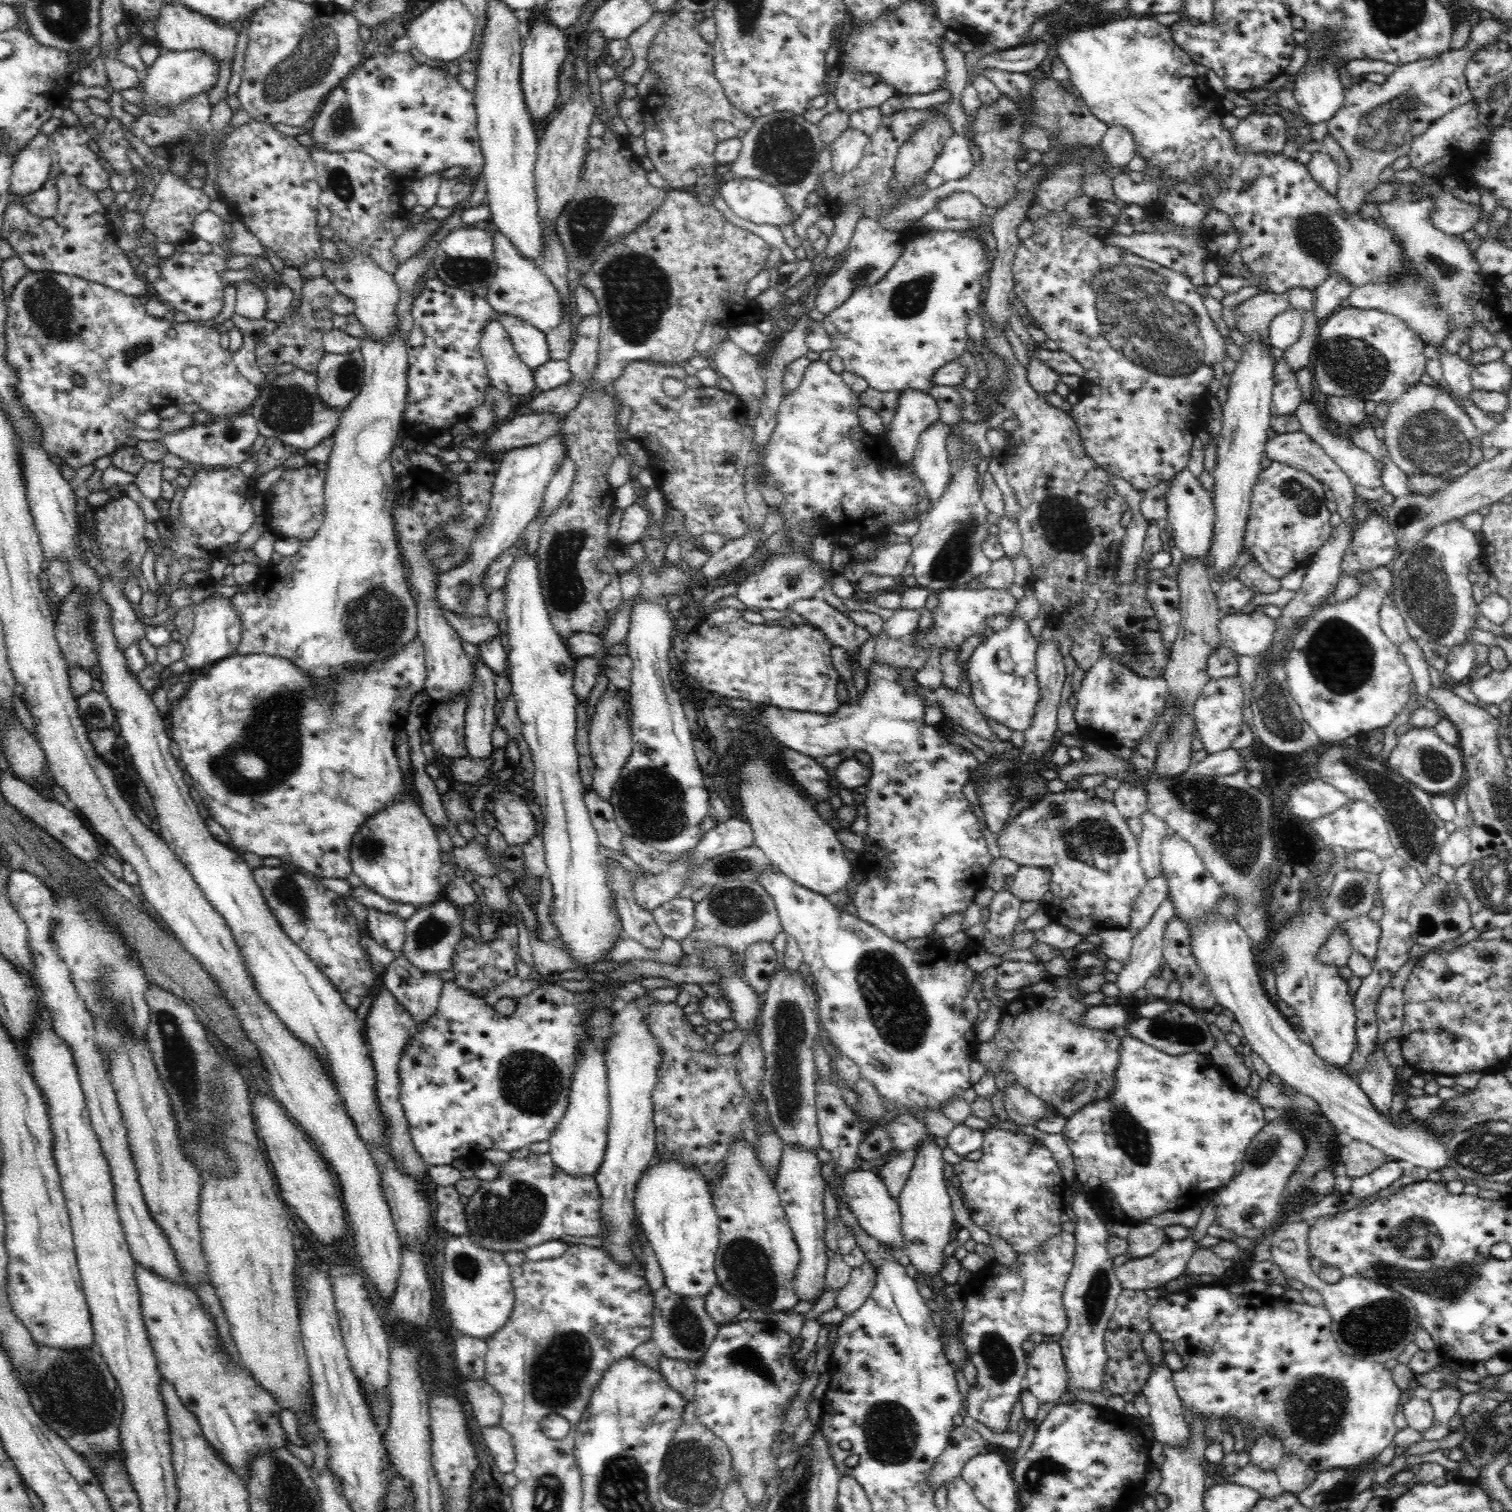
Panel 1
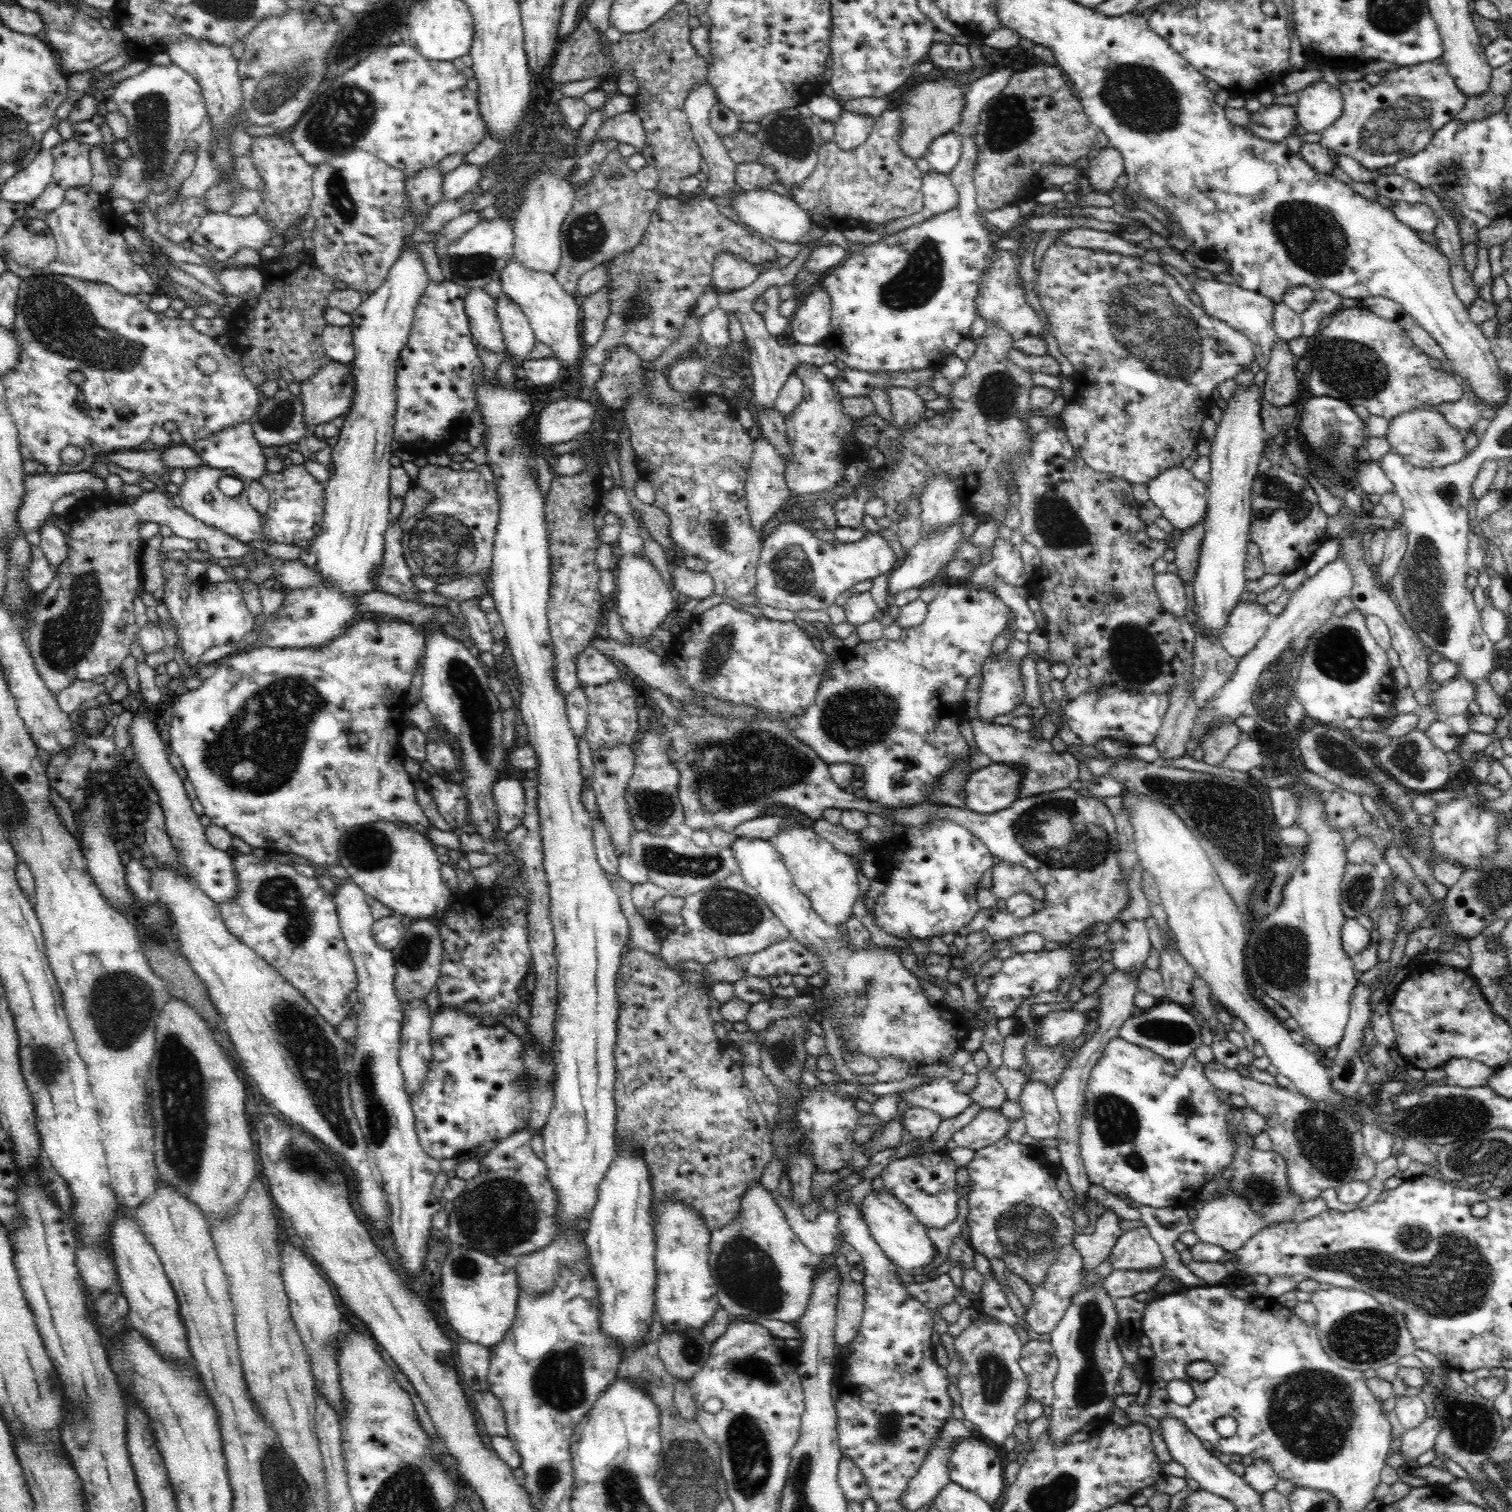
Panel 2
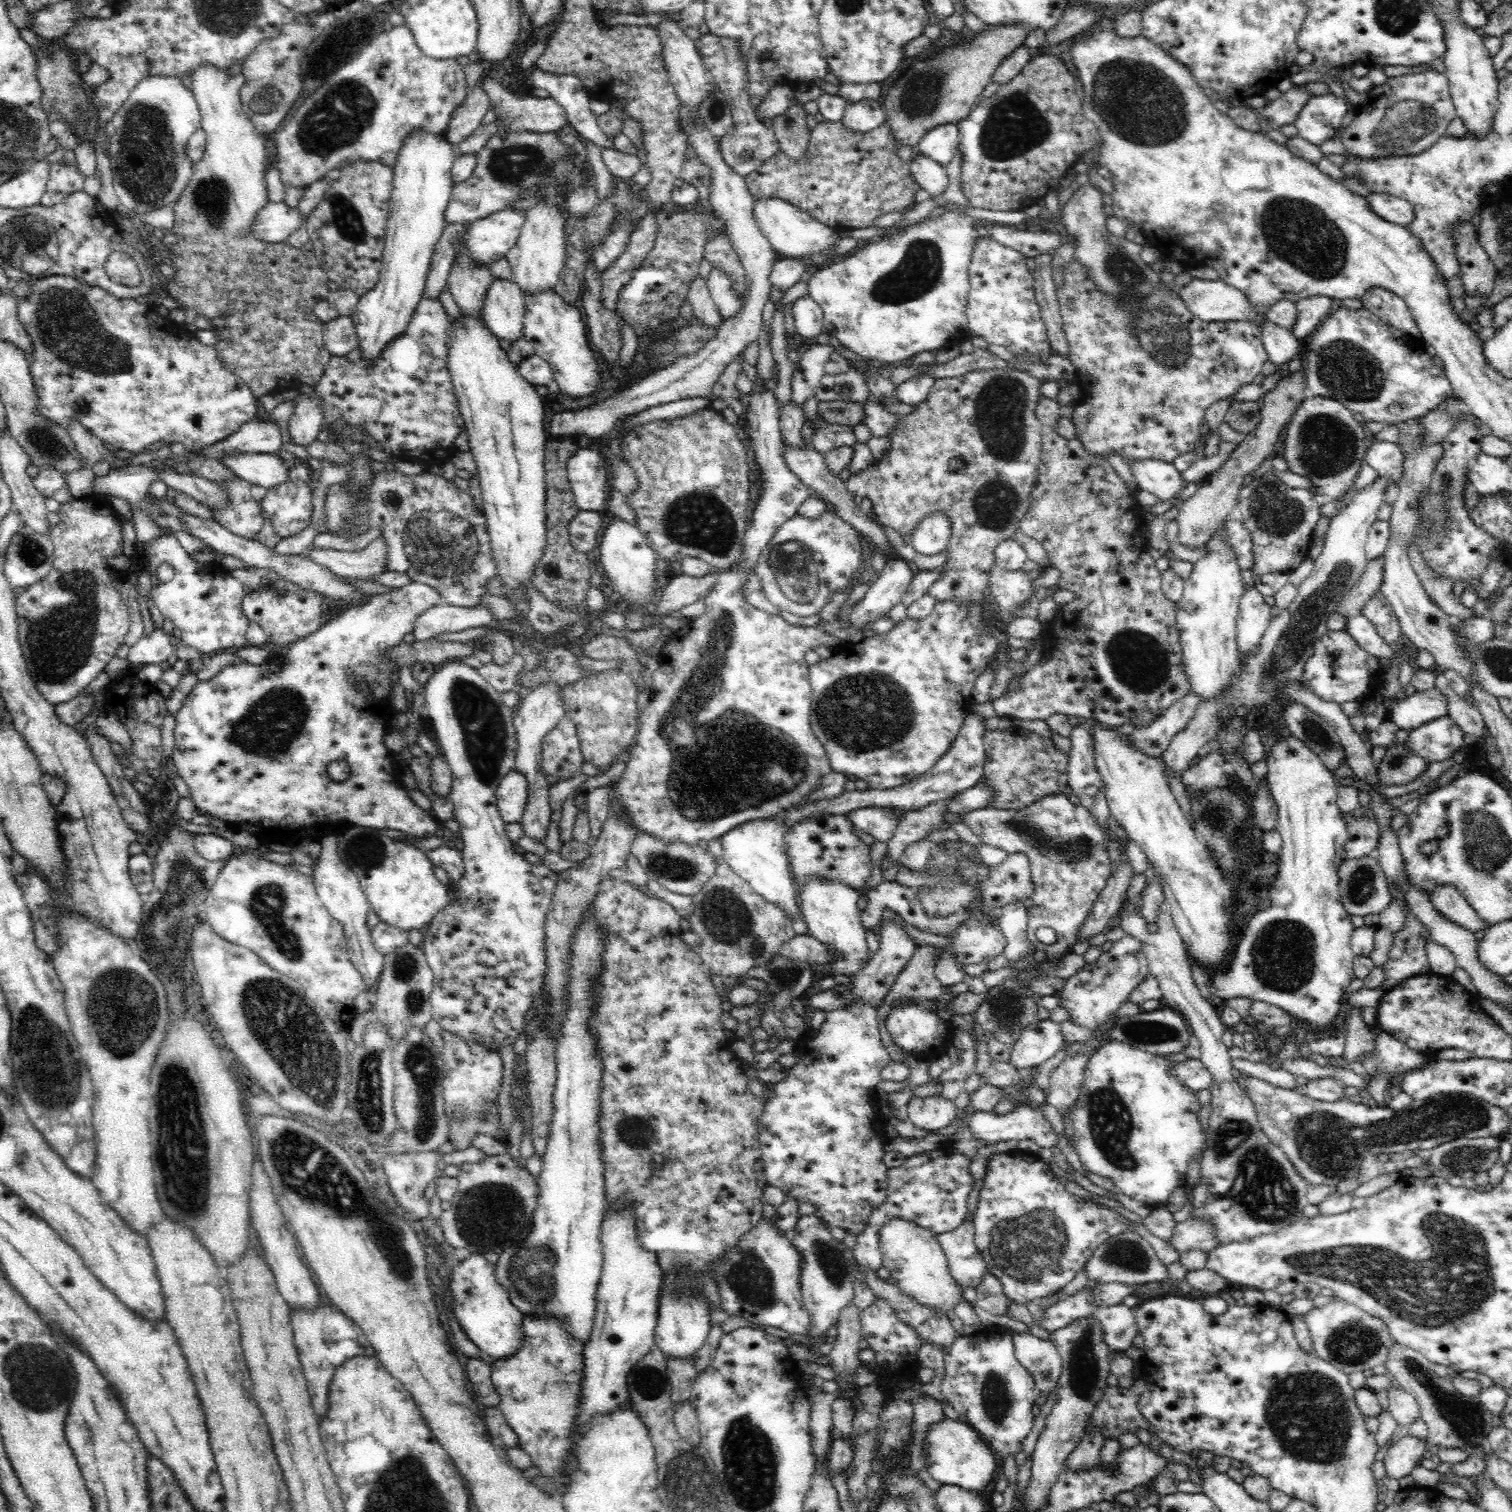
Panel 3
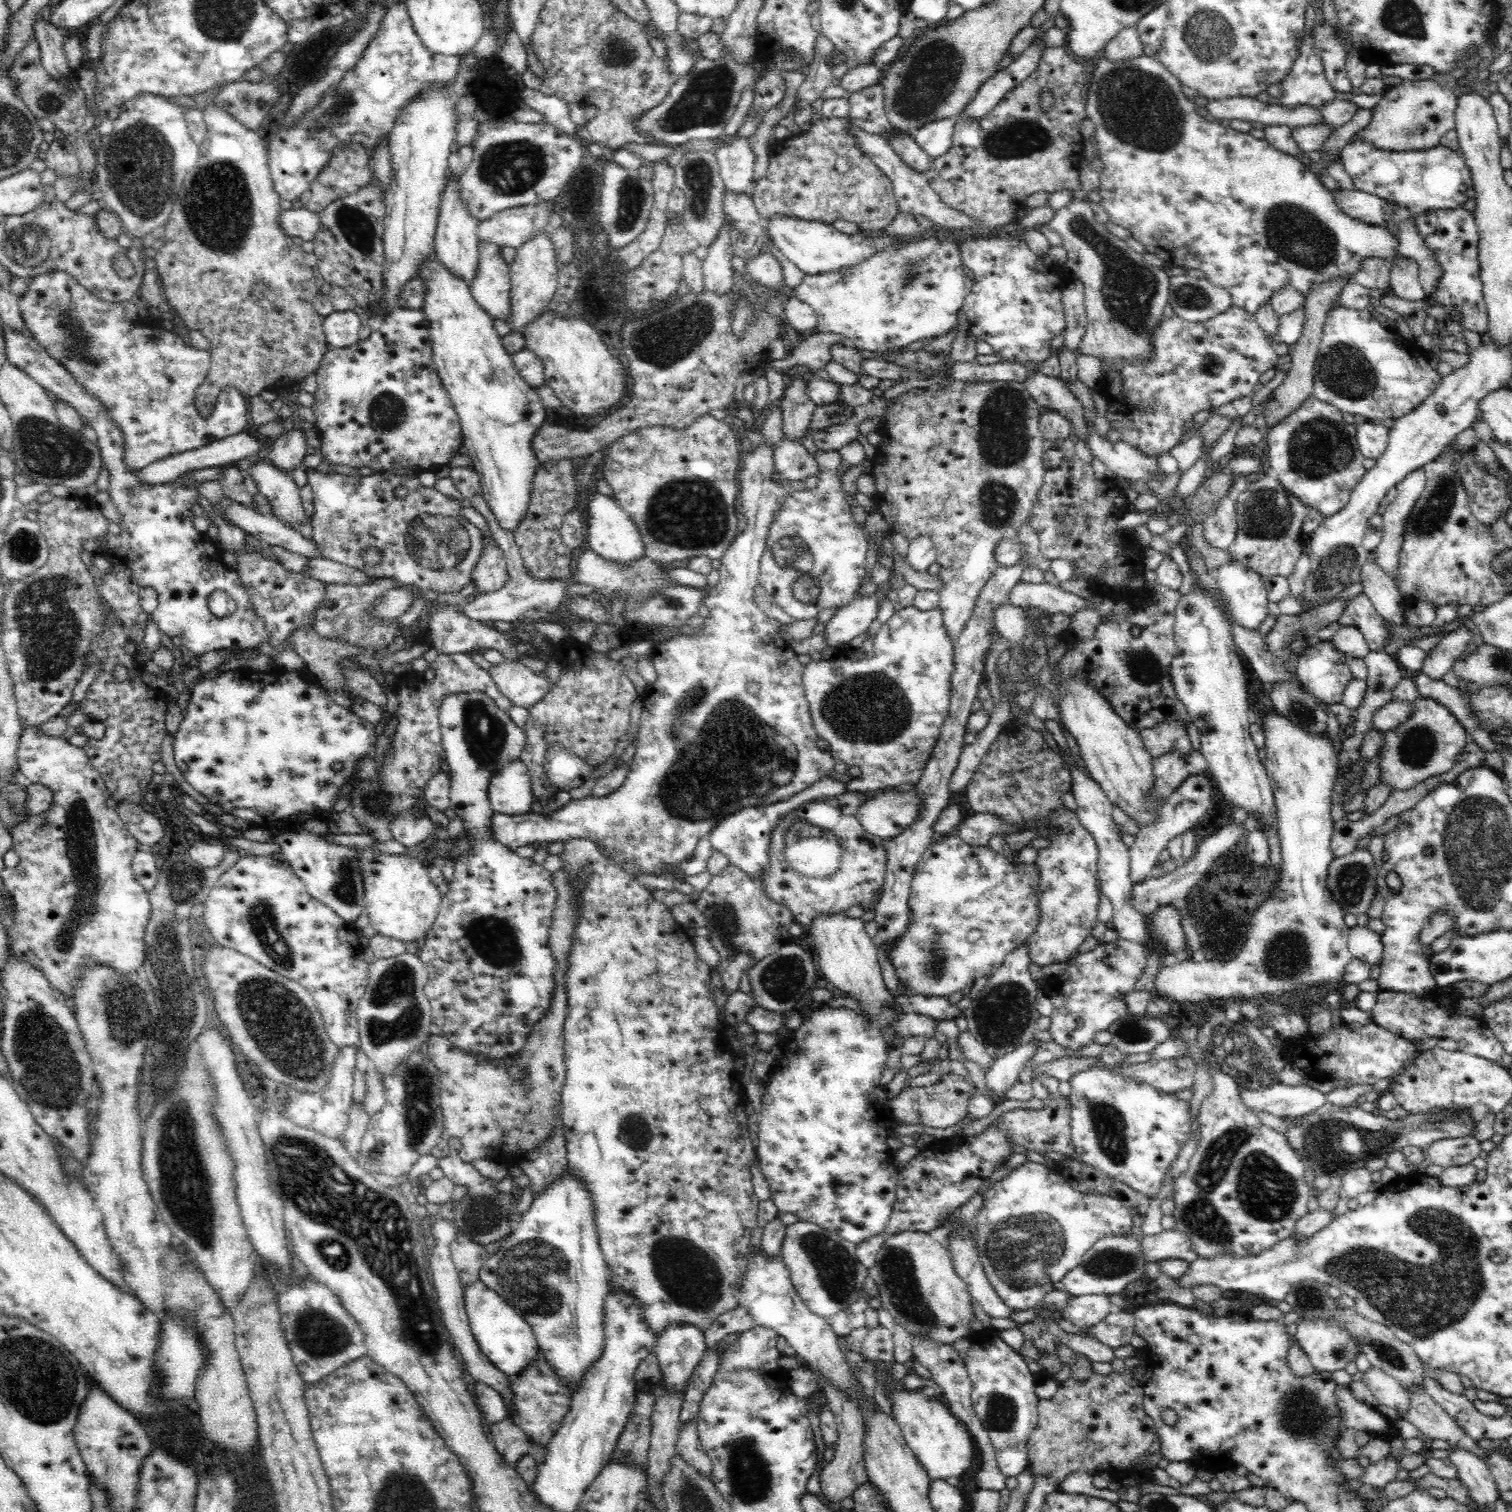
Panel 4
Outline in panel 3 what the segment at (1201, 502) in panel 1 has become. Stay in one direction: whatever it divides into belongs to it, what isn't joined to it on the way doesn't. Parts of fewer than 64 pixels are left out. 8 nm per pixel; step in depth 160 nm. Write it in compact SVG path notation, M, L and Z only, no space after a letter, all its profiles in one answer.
M1150 458L1127 463L1138 488L1155 494L1160 500L1172 500L1184 486L1185 480L1172 463Z

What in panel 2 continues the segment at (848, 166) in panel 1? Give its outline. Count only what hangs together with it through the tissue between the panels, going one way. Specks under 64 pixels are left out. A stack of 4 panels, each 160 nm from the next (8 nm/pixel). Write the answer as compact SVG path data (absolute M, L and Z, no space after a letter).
M844 111L835 122L835 135L833 138L842 147L842 150L856 148L872 132L877 119L878 117Z

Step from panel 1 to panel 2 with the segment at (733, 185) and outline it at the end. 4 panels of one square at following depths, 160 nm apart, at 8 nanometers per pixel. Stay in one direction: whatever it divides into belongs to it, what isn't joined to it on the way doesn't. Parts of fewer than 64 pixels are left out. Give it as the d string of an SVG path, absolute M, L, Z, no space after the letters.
M752 189L750 192L736 193L729 204L746 226L780 242L796 244L814 226L810 215L796 202L770 189Z

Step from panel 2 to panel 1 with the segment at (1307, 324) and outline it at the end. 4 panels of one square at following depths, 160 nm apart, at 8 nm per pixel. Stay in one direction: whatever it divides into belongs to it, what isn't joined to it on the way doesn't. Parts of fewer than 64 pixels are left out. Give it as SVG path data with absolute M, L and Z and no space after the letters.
M1332 275L1317 286L1314 290L1313 302L1313 312L1317 323L1321 324L1341 308L1342 301L1348 298L1351 289L1350 283L1342 279L1340 275Z

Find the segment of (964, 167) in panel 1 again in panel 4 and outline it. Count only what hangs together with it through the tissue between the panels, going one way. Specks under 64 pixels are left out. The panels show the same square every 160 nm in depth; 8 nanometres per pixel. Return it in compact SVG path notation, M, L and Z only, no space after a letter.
M957 115L924 124L912 132L913 138L920 145L920 148L928 153L930 158L934 159L936 156L948 152L958 119L959 116Z

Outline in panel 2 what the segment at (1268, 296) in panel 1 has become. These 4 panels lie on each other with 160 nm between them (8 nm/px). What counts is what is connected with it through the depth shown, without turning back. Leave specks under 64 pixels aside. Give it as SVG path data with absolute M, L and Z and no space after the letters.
M1184 274L1187 280L1192 282L1192 290L1200 297L1200 308L1210 318L1216 318L1227 322L1232 328L1238 330L1247 336L1254 345L1255 362L1259 370L1265 370L1269 365L1270 348L1276 338L1273 329L1273 309L1275 304L1264 295L1250 292L1240 288L1238 285L1224 283L1216 279L1200 280L1194 274L1188 276Z

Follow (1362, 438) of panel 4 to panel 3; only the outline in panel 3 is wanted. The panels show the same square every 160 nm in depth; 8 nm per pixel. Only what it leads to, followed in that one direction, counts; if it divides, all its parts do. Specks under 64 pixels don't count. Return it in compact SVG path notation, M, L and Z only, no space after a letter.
M1371 435L1369 437L1364 462L1374 468L1380 476L1391 478L1397 484L1404 470L1399 443L1378 440Z

